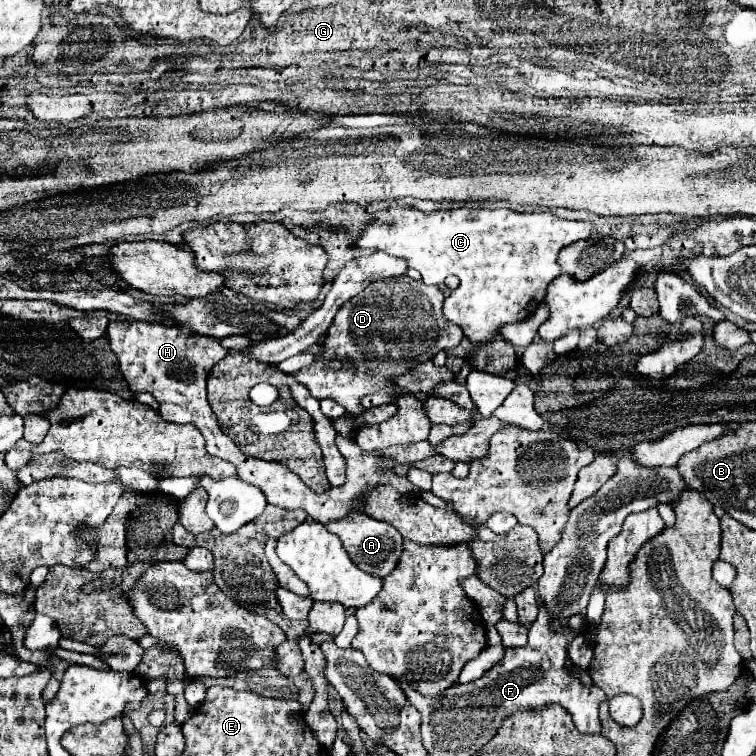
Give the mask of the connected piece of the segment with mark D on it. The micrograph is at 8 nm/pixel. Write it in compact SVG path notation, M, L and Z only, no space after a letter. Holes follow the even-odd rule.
M409 276L387 278L369 284L361 294L347 300L335 314L327 350L323 356L317 356L315 364L295 372L293 376L307 384L309 392L315 398L333 398L349 414L363 412L359 400L365 394L373 394L383 386L391 386L391 376L403 374L405 370L431 360L439 350L453 350L463 340L461 328L443 328L443 292L441 288L427 286L425 282L413 280ZM347 356L353 362L353 370L341 368L331 370L325 362L341 360Z

